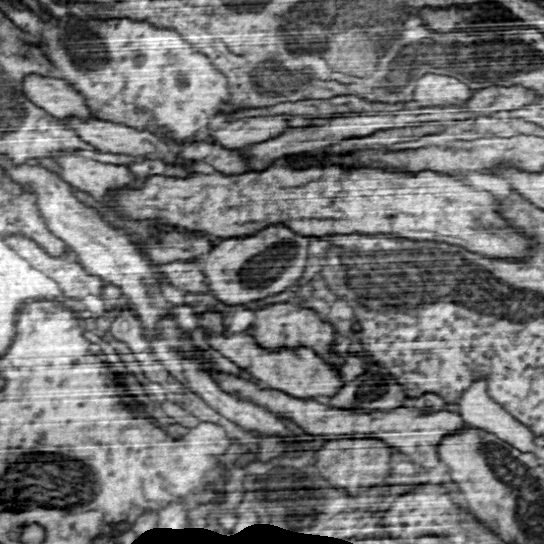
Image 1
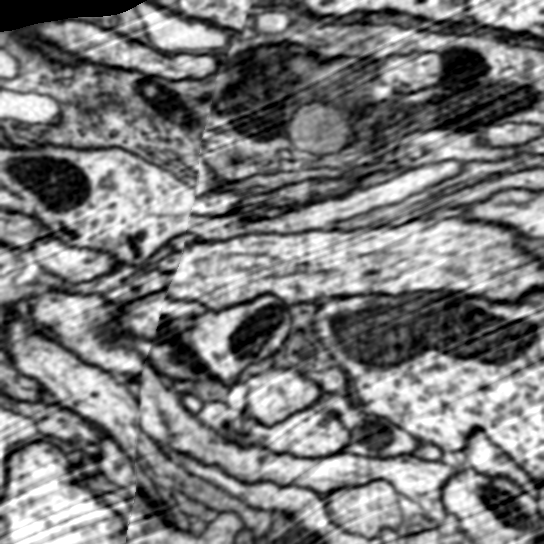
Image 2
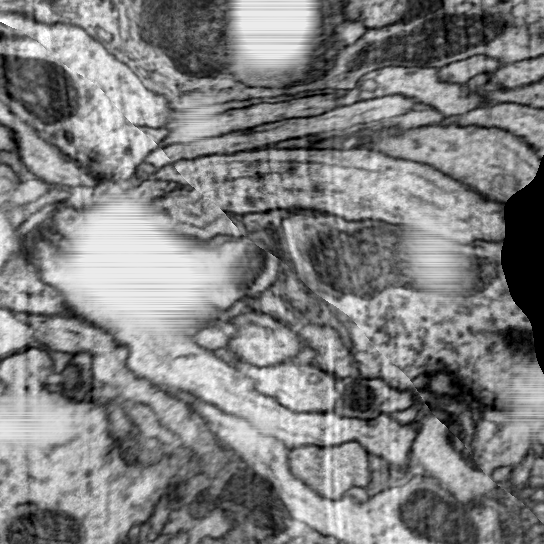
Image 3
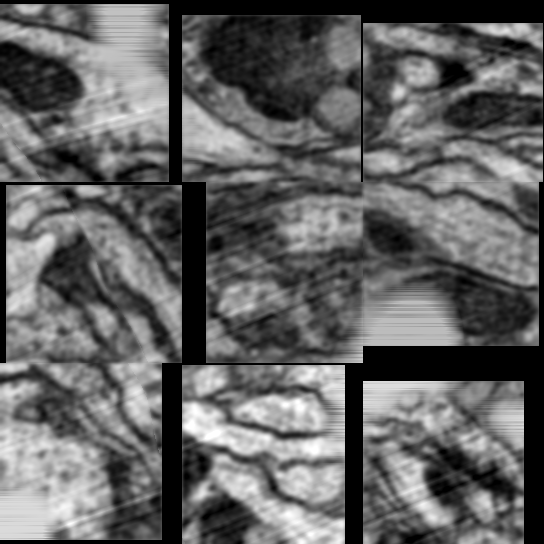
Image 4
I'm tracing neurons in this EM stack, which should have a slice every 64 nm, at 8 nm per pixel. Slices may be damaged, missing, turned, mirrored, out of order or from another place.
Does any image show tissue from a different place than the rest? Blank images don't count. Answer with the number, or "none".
none

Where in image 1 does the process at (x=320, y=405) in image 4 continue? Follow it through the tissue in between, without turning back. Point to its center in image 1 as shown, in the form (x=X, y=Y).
(x=299, y=372)

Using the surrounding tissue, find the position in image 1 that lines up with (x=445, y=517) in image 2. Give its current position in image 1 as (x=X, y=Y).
(x=434, y=467)

